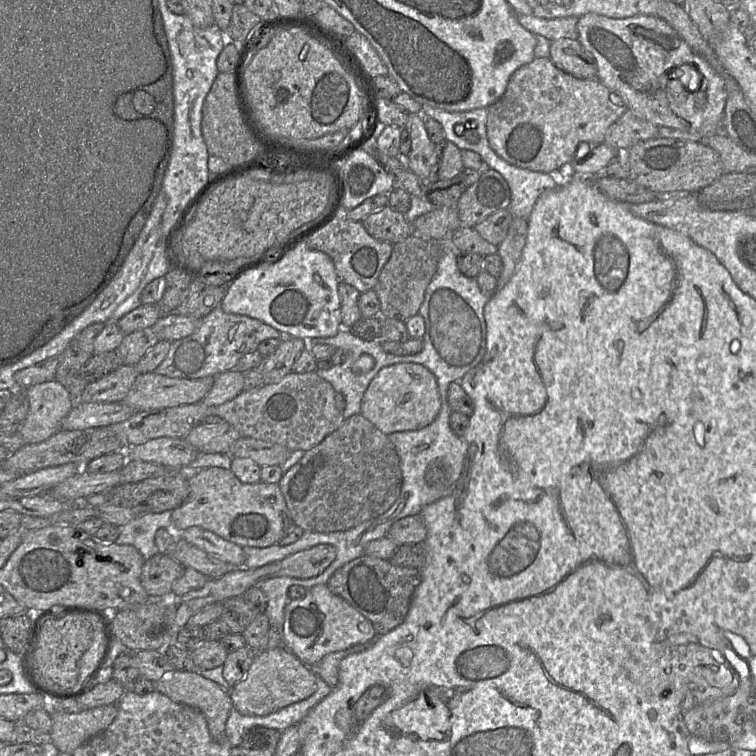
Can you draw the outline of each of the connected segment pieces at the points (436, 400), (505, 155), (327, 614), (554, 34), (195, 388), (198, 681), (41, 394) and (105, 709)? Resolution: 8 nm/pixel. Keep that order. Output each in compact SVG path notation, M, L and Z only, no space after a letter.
M397 363L381 368L366 389L361 414L385 435L393 432L419 430L439 414L441 400L434 374L417 363Z
M535 57L513 73L503 95L488 107L487 138L491 149L509 164L555 174L560 168L570 164L580 145L593 149L603 143L607 130L625 110L621 98L598 78L578 79L557 68L550 58Z
M317 584L301 599L290 599L285 607L282 646L291 651L304 665L313 668L327 654L352 647L365 647L377 637L372 623L341 597L333 594L327 584Z
M516 14L519 23L534 35L544 36L549 41L568 38L578 40L575 17L544 19L524 14Z
M155 371L139 374L120 402L135 412L163 409L201 402L215 381L214 376L196 380L170 378Z
M175 670L165 678L155 682L155 690L176 703L198 709L206 718L209 733L213 740L218 743L226 742L226 723L233 708L229 692L226 689L222 689L217 683L195 671Z
M57 379L32 386L26 394L29 411L18 434L25 444L40 443L61 429L74 401Z
M118 703L75 713L55 711L51 714L49 740L60 752L73 754L84 742L107 729L117 713Z

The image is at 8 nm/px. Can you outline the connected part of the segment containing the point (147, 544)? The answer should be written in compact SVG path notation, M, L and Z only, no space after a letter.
M172 511L149 513L135 517L119 527L119 535L115 543L134 546L146 560L158 552L154 541L157 530L171 526Z

